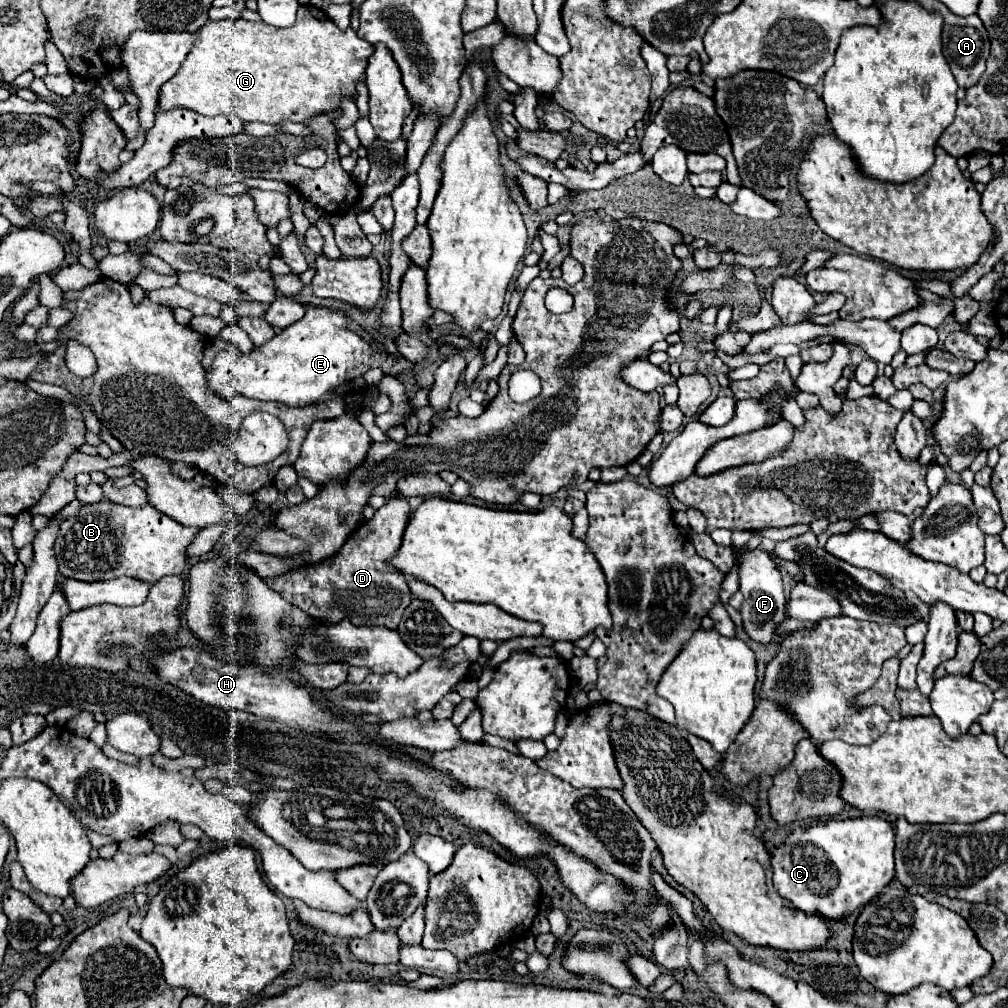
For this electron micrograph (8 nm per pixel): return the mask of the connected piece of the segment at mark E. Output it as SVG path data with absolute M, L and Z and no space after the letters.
M308 308L302 320L284 328L262 346L254 346L250 354L222 350L206 370L208 390L226 400L242 394L262 402L284 402L294 408L316 404L332 396L336 386L360 378L368 368L386 360L384 352L374 352L366 340L346 328L348 320L336 310Z

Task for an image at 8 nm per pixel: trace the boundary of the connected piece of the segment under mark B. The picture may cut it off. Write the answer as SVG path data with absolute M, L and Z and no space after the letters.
M108 500L86 504L60 526L60 536L56 538L60 574L82 582L104 582L118 576L158 582L162 576L182 574L186 566L184 552L198 530L200 528L178 524L152 506L126 508Z

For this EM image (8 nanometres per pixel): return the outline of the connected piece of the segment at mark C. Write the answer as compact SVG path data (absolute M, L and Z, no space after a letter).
M878 816L828 820L802 826L792 830L786 840L772 852L770 864L776 892L790 900L798 910L824 916L824 920L842 920L868 904L894 878L894 828L888 820Z

